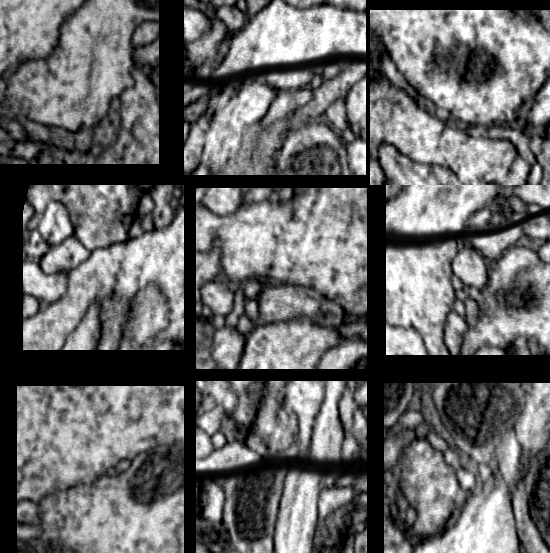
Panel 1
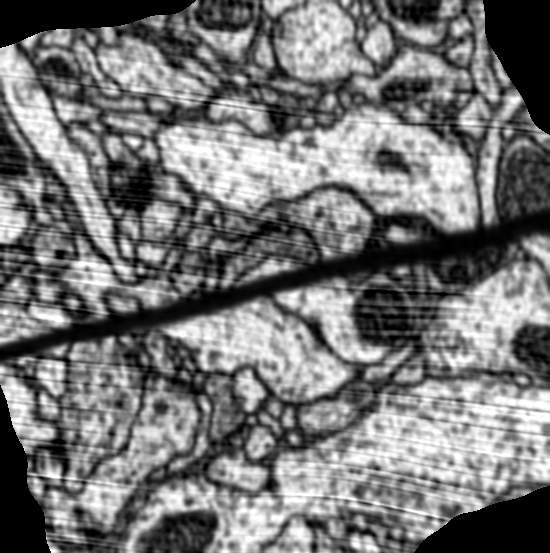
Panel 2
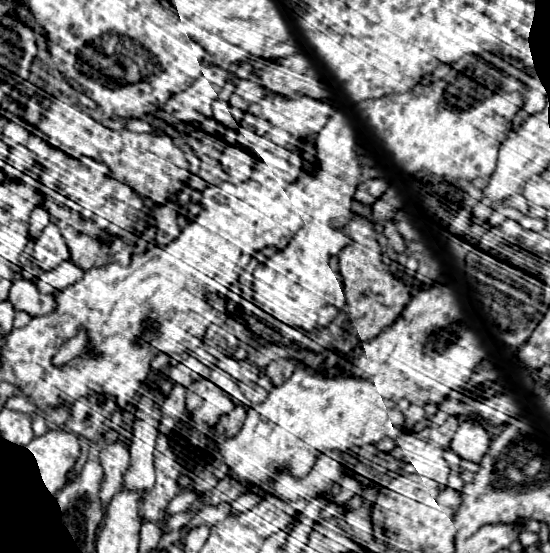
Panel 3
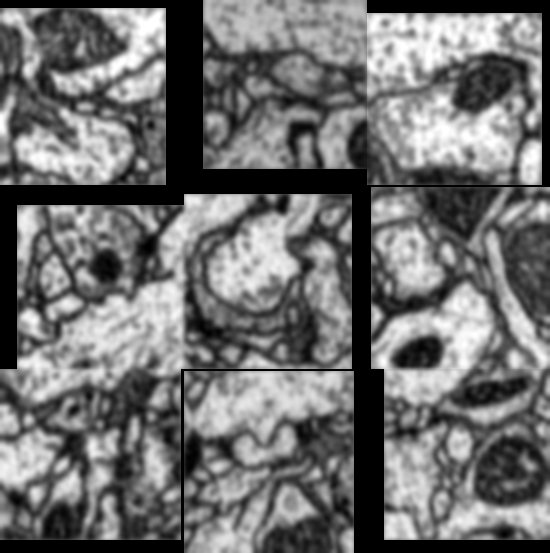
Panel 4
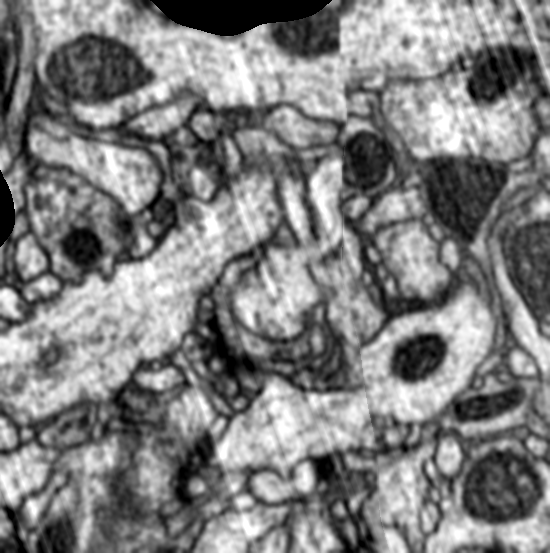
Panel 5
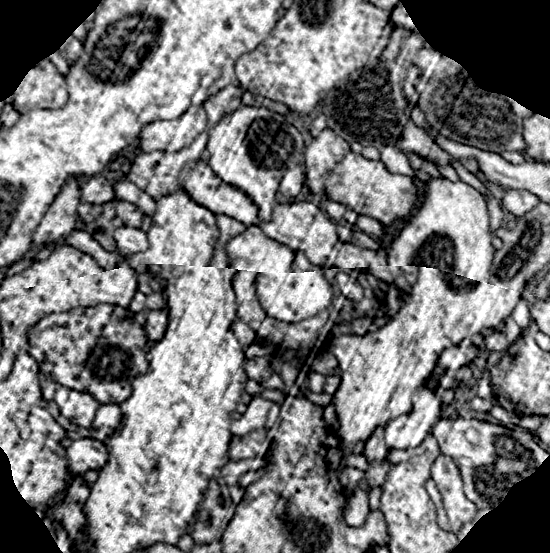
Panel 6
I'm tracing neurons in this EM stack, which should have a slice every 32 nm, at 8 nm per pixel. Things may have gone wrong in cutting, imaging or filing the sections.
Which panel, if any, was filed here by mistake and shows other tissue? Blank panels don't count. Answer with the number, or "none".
none

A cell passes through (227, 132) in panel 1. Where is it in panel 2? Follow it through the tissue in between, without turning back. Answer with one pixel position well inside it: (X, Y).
(140, 68)

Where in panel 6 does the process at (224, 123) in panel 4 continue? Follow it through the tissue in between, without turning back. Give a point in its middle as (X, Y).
(131, 240)

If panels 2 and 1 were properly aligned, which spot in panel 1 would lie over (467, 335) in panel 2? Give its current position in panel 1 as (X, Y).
(86, 521)

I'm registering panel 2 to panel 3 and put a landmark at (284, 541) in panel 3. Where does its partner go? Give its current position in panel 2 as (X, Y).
(192, 61)

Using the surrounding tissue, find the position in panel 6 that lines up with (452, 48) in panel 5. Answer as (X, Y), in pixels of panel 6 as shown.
(266, 0)

